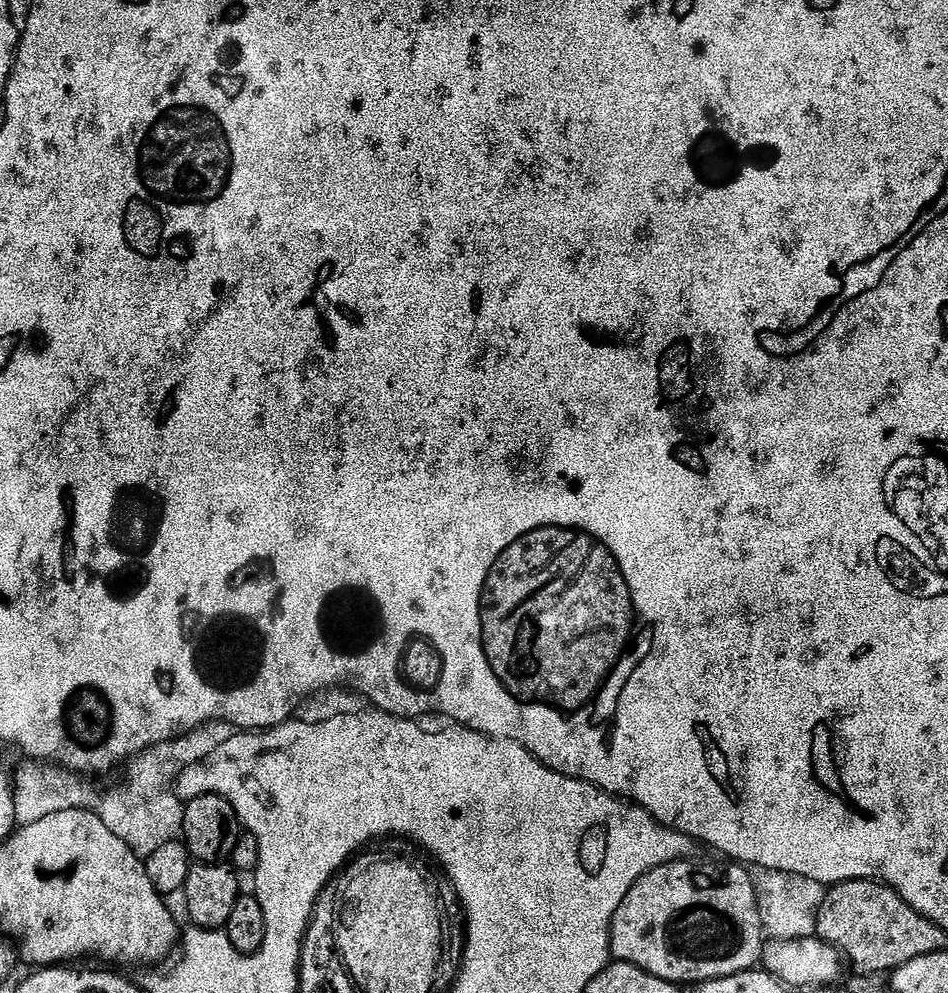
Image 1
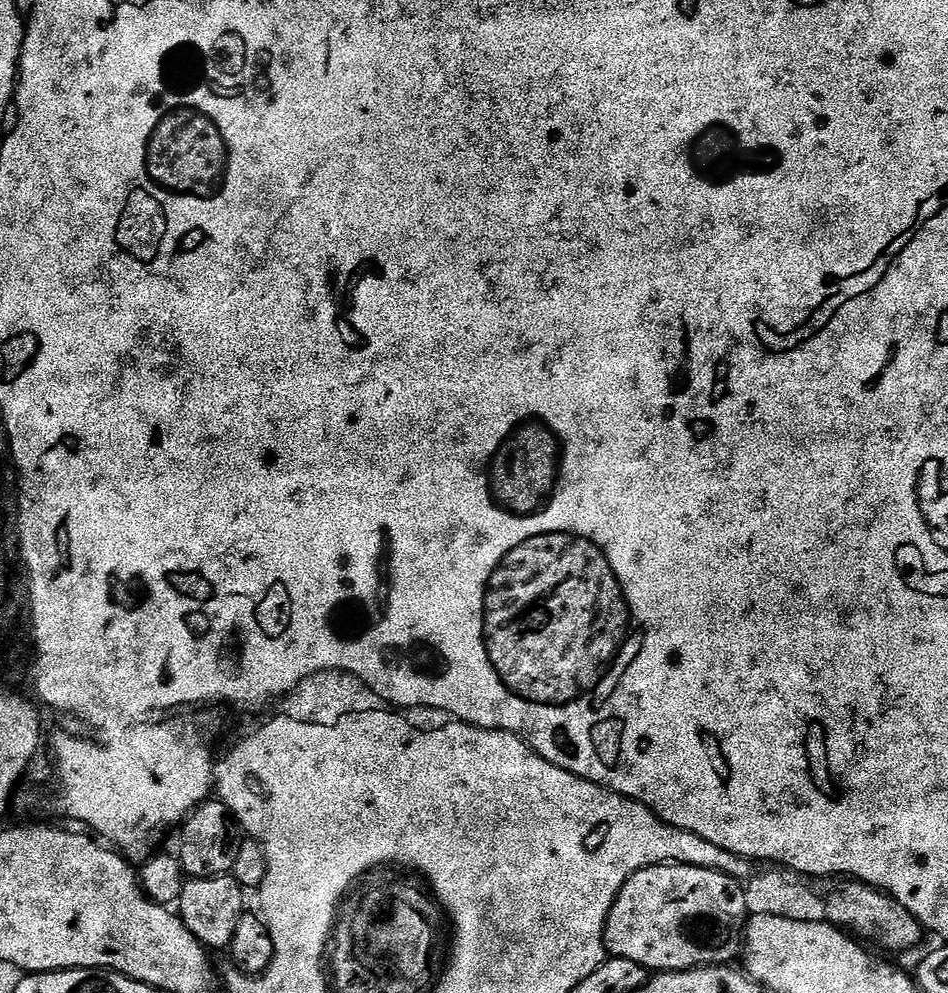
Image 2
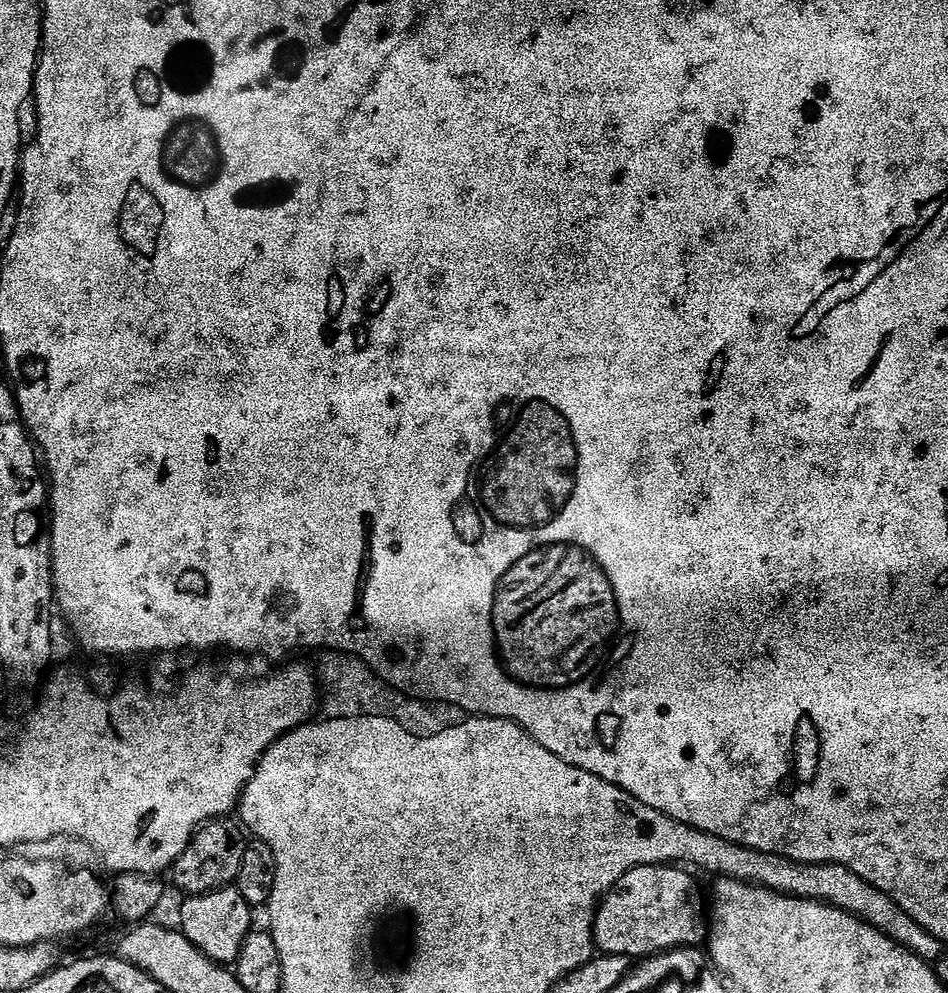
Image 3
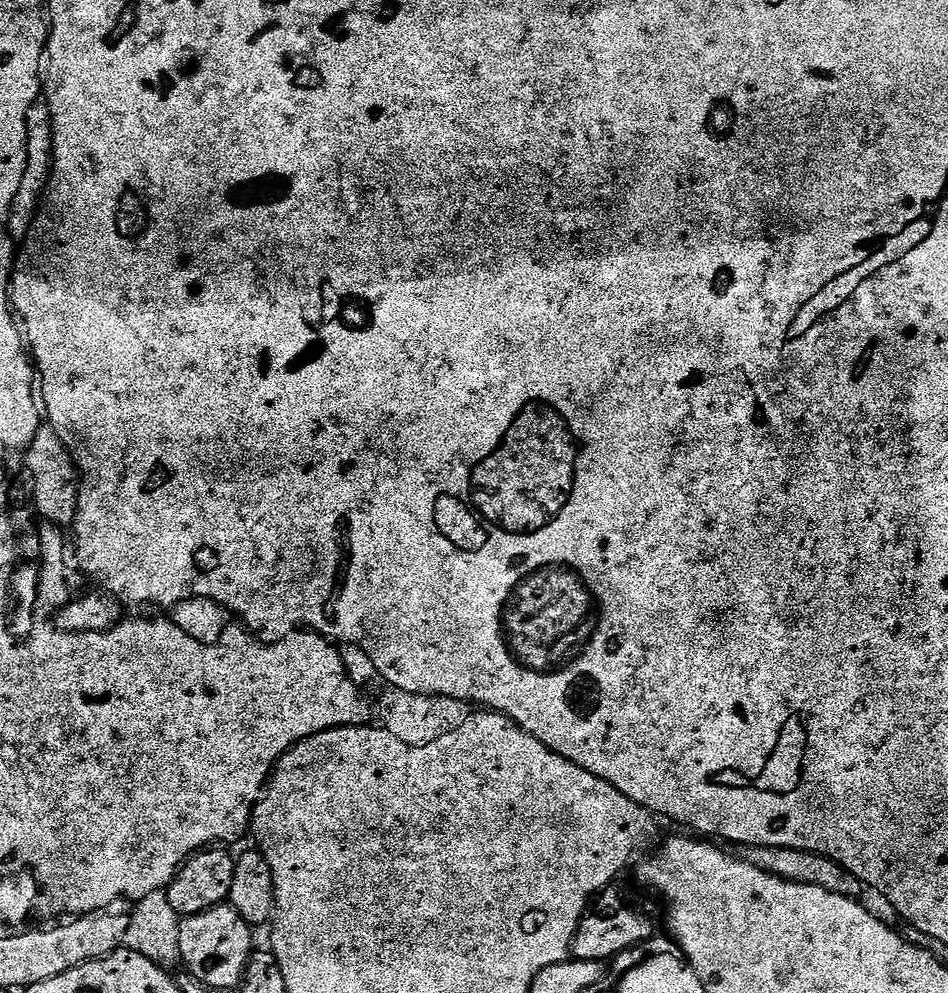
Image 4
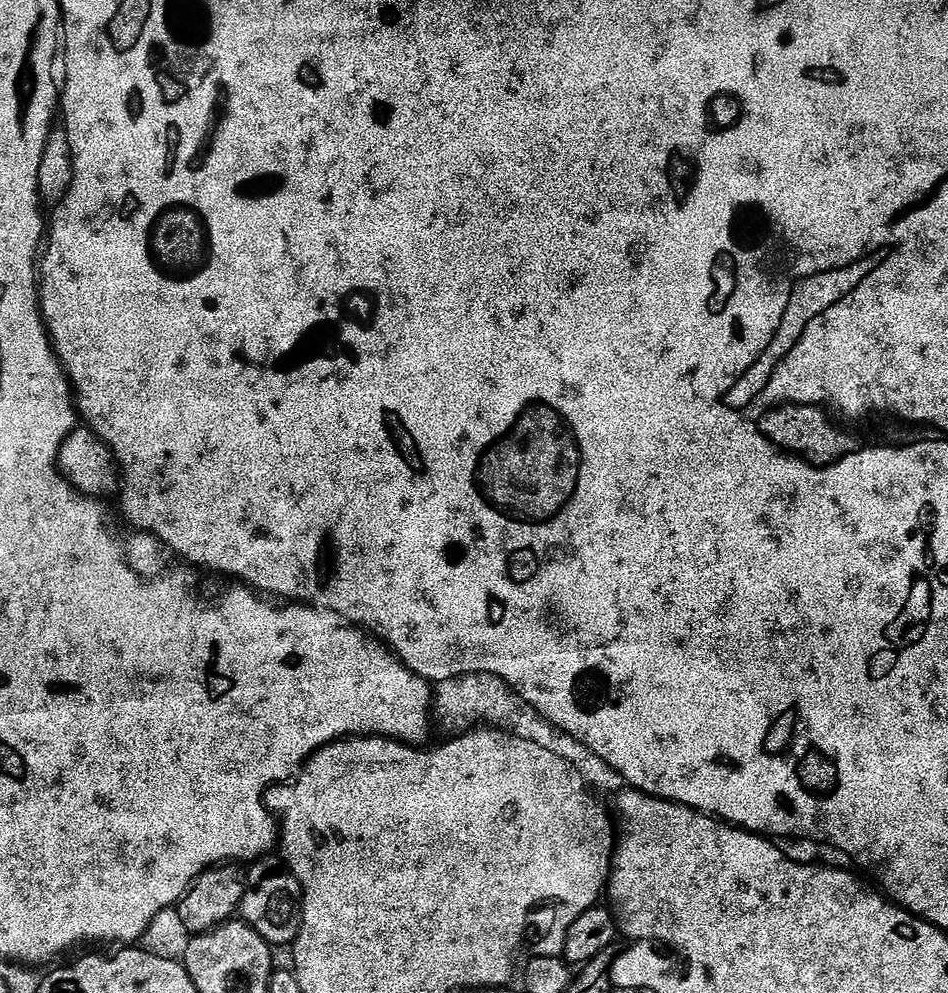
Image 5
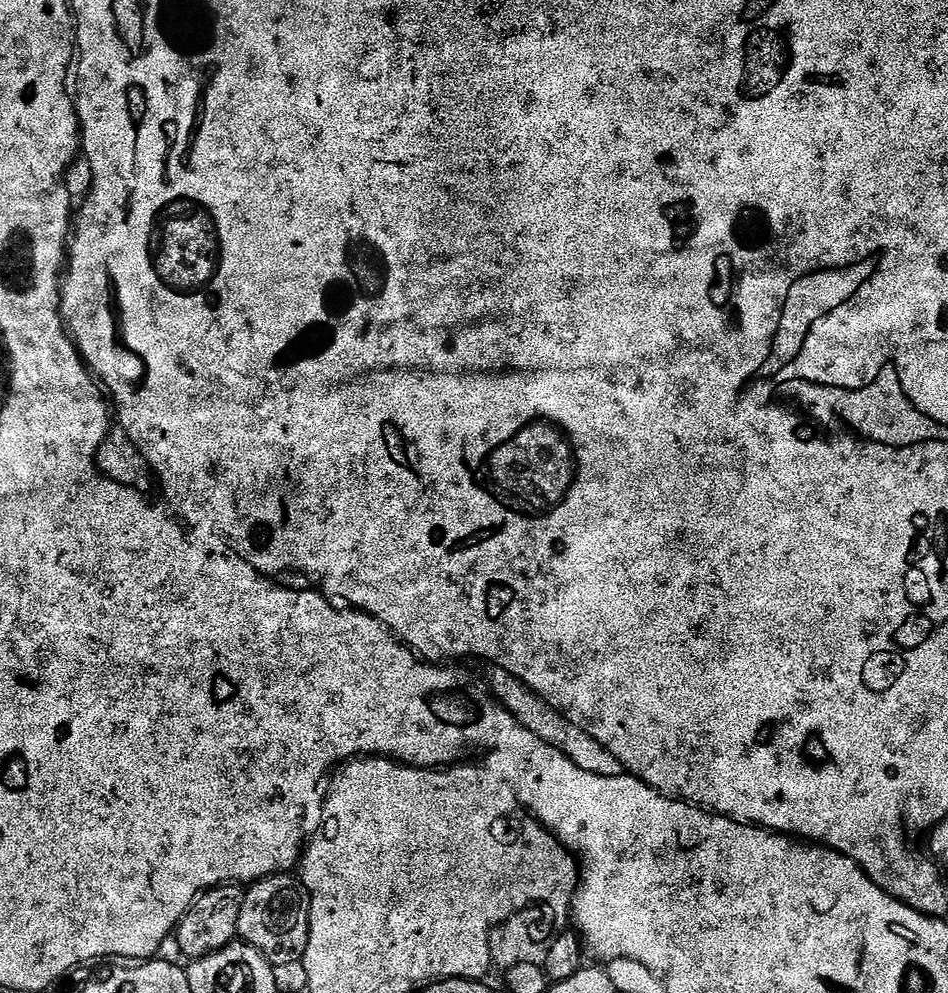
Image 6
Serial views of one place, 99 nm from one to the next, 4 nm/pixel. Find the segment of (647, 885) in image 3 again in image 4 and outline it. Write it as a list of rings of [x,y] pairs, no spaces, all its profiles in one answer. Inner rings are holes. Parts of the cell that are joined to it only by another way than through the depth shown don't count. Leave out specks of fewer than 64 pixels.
[[[609,886],[605,888],[603,892],[599,893],[595,903],[589,907],[572,943],[572,956],[575,957],[575,959],[608,962],[616,957],[619,952],[625,952],[627,948],[636,948],[657,935],[656,924],[652,921],[651,914],[643,912],[622,889],[616,887],[617,886]]]

